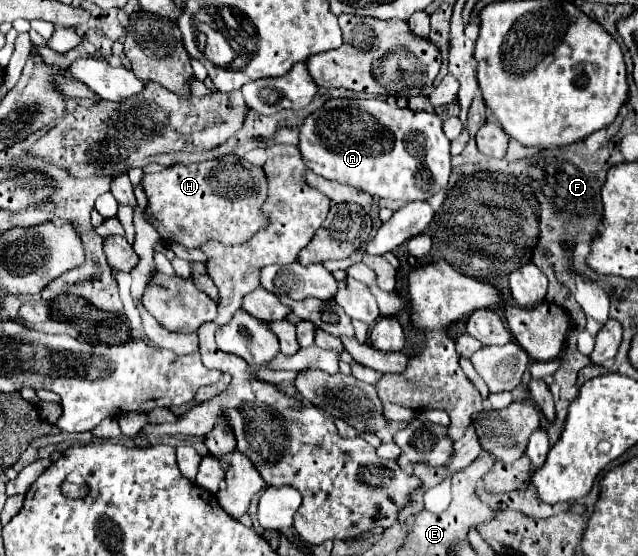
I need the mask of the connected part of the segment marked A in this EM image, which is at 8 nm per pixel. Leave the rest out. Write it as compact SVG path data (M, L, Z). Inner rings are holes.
M379 98L327 100L305 118L299 150L315 174L365 190L375 198L427 200L447 186L451 172L449 140L443 134L441 118L397 108Z

